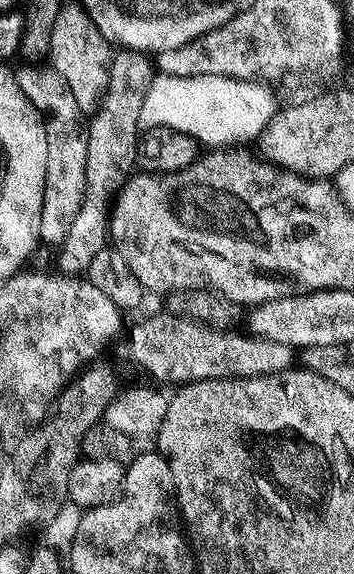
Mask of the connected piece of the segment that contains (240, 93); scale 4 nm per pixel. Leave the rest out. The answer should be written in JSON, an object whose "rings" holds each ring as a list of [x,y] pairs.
{"rings":[[[161,74],[146,90],[140,109],[139,130],[171,127],[190,135],[202,145],[246,145],[257,140],[272,121],[280,103],[274,100],[267,84],[248,79],[229,79],[223,75],[176,77]]]}

